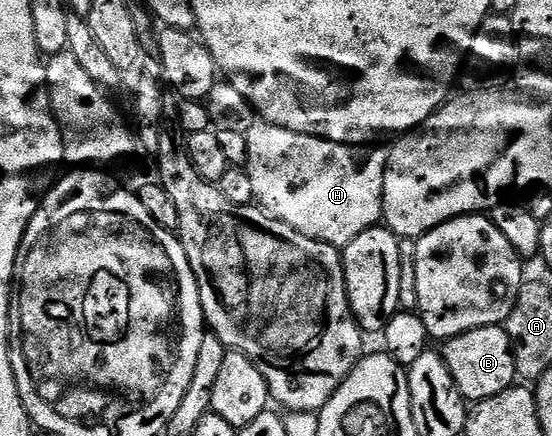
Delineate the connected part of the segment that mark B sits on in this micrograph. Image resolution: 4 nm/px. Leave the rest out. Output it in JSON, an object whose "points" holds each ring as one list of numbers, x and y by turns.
{"points":[[504,325,484,326,475,328,471,332,463,332,459,336,448,339,442,346,445,347,440,347,441,359,447,364,466,403,476,404,499,396,518,381,513,345]]}

